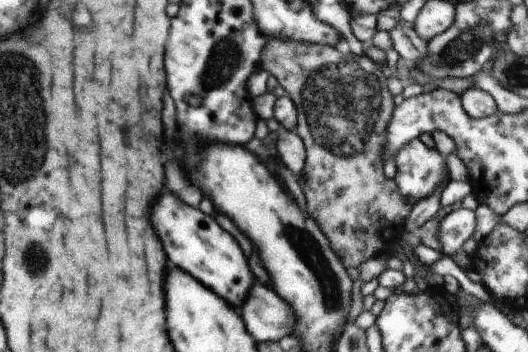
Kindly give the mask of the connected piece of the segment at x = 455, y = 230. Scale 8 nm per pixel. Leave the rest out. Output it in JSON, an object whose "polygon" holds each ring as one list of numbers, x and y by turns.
{"polygon":[[460,208,452,211,439,222,439,240,443,255,451,258,461,252,463,243,475,232,477,218,475,211]]}

